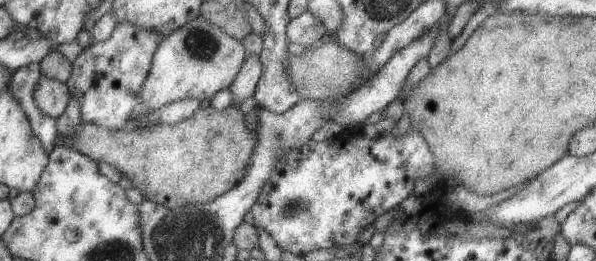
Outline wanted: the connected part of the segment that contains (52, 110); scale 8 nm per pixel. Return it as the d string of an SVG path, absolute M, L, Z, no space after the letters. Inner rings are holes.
M40 75L34 86L33 98L36 106L45 115L58 118L64 112L71 96L65 83L56 82L56 80L50 80L50 78Z

